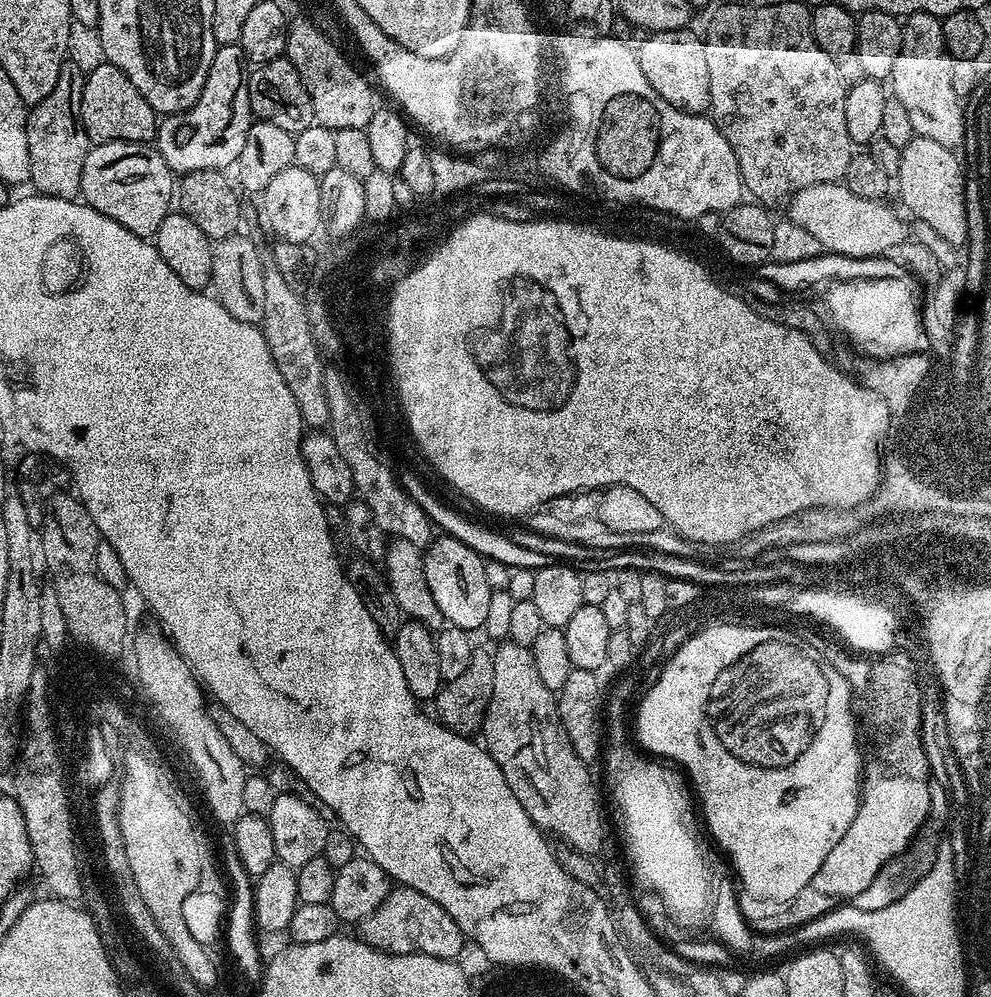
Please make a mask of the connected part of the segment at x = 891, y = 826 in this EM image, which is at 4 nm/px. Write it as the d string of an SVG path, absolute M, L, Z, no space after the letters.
M878 775L871 779L872 792L876 792L876 796L872 796L872 808L868 808L872 816L860 816L864 828L856 828L856 824L850 822L850 830L846 830L842 842L826 854L826 862L822 862L818 874L814 874L820 892L836 892L836 896L852 896L852 892L860 892L877 869L904 852L929 815L930 794L923 779L892 779Z

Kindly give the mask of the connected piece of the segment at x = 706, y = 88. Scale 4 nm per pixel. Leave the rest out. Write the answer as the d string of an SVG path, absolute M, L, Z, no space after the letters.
M692 30L683 32L657 32L643 37L645 40L638 45L638 55L642 74L646 74L646 82L658 90L658 94L670 106L674 106L681 112L690 112L693 114L704 114L712 107L710 102L710 78L706 74L706 50L704 41L699 35L695 36Z

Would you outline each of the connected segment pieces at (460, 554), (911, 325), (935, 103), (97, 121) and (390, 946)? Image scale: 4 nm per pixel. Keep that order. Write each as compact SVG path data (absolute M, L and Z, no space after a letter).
M445 534L437 535L423 549L423 554L426 586L430 586L430 594L434 594L434 602L438 605L438 610L442 610L445 621L451 627L471 633L483 629L490 606L490 594L494 590L494 584L488 581L488 572L484 569L485 558L470 546Z
M894 274L877 280L837 280L828 290L828 312L833 322L863 355L881 358L929 351L928 332L920 313L922 288L911 275Z
M916 12L903 21L902 46L890 77L890 92L902 102L916 135L953 150L964 147L965 101L954 90L954 60L944 45L941 17Z
M100 62L92 73L84 76L80 121L92 144L105 144L115 140L143 144L155 141L158 114L150 106L150 102L146 102L146 98L138 94L138 86L134 86L134 82L130 82L130 78L122 74L122 70L107 62Z
M396 886L389 891L387 898L365 920L359 921L359 939L364 940L372 948L380 952L398 954L426 954L434 958L455 961L460 955L460 934L457 932L454 918L434 902L434 898L426 898L426 894L418 894L418 890Z

